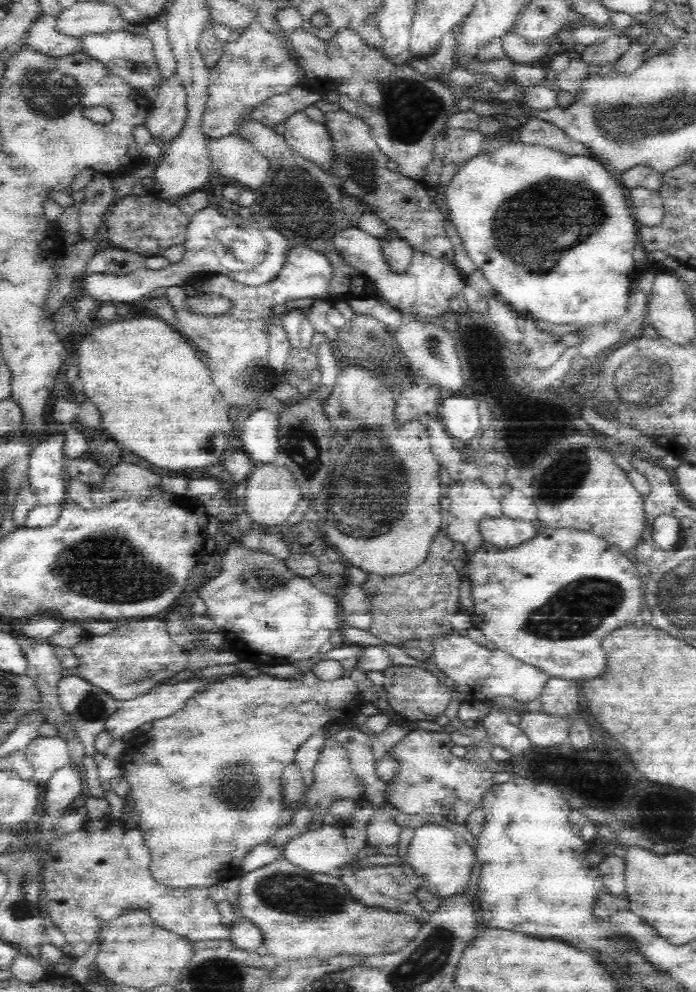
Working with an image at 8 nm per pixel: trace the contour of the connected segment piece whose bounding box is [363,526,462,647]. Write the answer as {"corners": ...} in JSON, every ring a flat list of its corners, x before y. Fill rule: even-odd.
{"corners":[[444,526,436,533,425,561,408,574,382,576,367,574,363,590,372,606,372,623,369,631,384,644,401,647,408,640,432,640,455,632,452,628,454,614,460,612,459,588,461,576,452,565,454,542]]}

